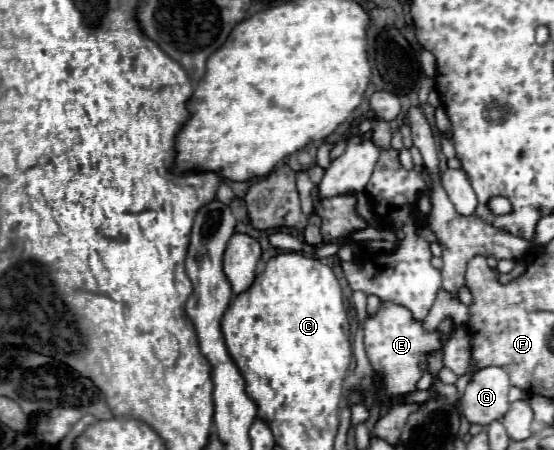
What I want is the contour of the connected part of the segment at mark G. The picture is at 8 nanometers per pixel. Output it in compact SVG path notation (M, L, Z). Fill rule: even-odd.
M488 366L474 372L462 396L466 420L470 424L488 426L490 422L502 418L510 408L508 390L510 380L502 368Z

